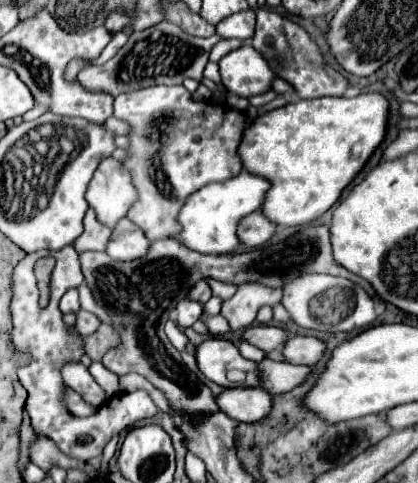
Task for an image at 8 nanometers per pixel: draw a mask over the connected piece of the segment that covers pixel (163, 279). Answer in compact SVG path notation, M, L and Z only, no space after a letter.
M303 225L297 233L279 241L275 245L263 245L257 249L245 249L241 253L229 255L201 255L189 251L175 243L175 239L161 239L153 241L147 255L133 261L115 261L109 259L103 251L85 251L81 253L81 269L85 275L85 283L89 285L97 305L101 305L109 317L111 327L119 335L119 345L111 347L101 363L113 371L115 375L139 373L149 379L155 387L161 387L165 395L169 395L175 409L183 411L185 415L201 415L219 411L215 397L211 395L209 387L203 385L181 361L181 355L171 347L163 325L169 319L169 311L185 299L185 295L193 289L193 285L201 279L217 279L223 283L243 285L243 283L263 283L273 289L283 289L289 281L297 279L299 275L307 273L329 273L347 277L349 281L361 285L369 297L377 293L371 285L357 277L355 273L347 271L343 265L335 263L331 253L329 241L329 227L327 225Z

